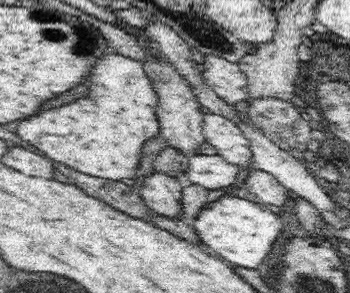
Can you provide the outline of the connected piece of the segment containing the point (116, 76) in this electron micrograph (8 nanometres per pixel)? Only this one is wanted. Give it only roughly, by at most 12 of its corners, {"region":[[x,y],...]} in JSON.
{"region":[[107,51],[84,101],[20,121],[55,161],[136,179],[160,136],[143,59]]}

